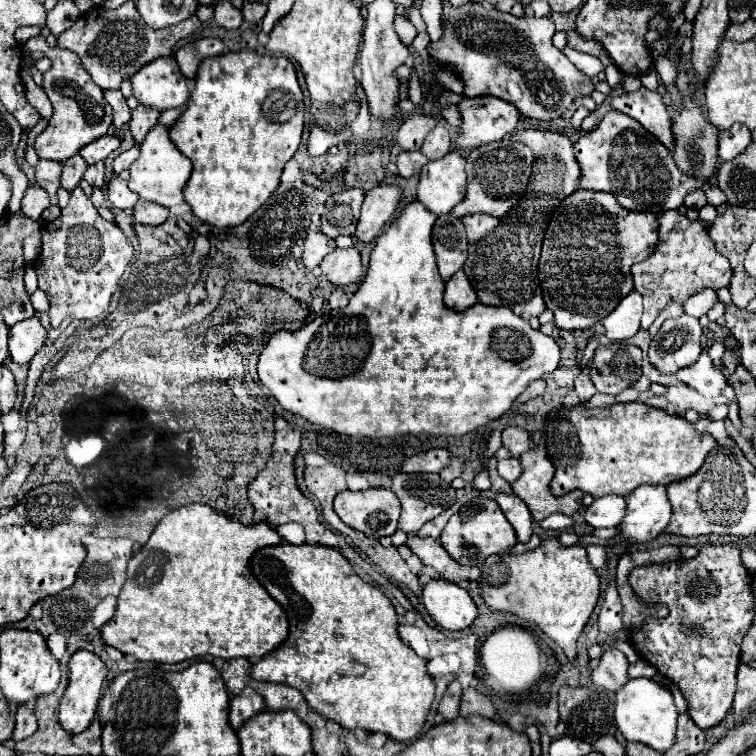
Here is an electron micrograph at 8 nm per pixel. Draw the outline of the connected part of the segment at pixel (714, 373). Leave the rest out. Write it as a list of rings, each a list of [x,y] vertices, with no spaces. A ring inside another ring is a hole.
[[[702,352],[698,362],[690,364],[690,368],[682,368],[682,372],[676,372],[674,376],[684,384],[692,386],[694,390],[698,390],[706,398],[720,396],[722,388],[726,386],[724,376],[712,366],[712,360],[706,352]]]

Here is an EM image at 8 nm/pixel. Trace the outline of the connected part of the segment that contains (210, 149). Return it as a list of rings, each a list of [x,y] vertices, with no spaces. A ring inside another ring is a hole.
[[[240,50],[240,52],[228,52],[228,54],[220,54],[214,58],[206,58],[200,64],[200,70],[196,74],[196,88],[190,94],[188,100],[188,108],[184,110],[184,114],[176,120],[176,124],[170,128],[170,140],[180,148],[180,152],[184,156],[188,156],[194,164],[192,176],[186,182],[186,190],[184,190],[184,200],[190,204],[192,212],[196,218],[200,218],[202,222],[210,224],[210,226],[218,226],[218,228],[230,228],[230,226],[240,226],[242,222],[246,222],[270,196],[272,192],[278,188],[280,184],[280,176],[282,176],[282,168],[284,164],[294,156],[294,152],[300,146],[302,140],[302,130],[304,130],[304,102],[302,102],[302,90],[298,86],[296,80],[296,70],[292,66],[292,62],[284,56],[272,56],[272,54],[258,54],[252,50]]]

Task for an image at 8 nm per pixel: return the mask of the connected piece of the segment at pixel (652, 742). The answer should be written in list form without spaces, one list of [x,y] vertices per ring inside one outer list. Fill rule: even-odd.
[[[650,678],[628,680],[618,692],[614,702],[614,720],[618,730],[628,742],[642,742],[654,750],[668,750],[676,738],[676,706],[670,690]]]

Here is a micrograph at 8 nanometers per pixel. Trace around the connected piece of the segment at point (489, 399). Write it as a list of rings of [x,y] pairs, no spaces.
[[[418,200],[408,204],[404,208],[404,212],[376,240],[376,246],[374,246],[370,254],[366,278],[360,284],[360,288],[356,290],[356,294],[350,298],[346,308],[320,314],[318,318],[314,318],[310,324],[302,326],[300,330],[294,330],[294,332],[278,330],[278,332],[274,332],[270,336],[266,348],[258,356],[258,376],[260,376],[260,382],[270,390],[270,394],[282,404],[284,410],[288,410],[292,414],[298,414],[298,416],[306,418],[312,424],[330,428],[330,430],[346,434],[346,436],[394,438],[394,436],[418,436],[422,435],[422,432],[426,436],[464,436],[468,432],[474,432],[480,426],[488,424],[490,420],[496,420],[502,414],[506,414],[510,410],[510,406],[512,406],[512,402],[528,388],[530,382],[534,382],[538,378],[544,378],[546,374],[550,374],[550,372],[554,372],[558,368],[558,364],[560,364],[560,348],[558,348],[558,344],[550,336],[542,334],[540,330],[534,330],[528,324],[528,320],[516,316],[510,308],[484,306],[480,302],[470,306],[464,312],[454,312],[454,310],[446,308],[446,304],[442,300],[444,282],[440,280],[440,274],[438,274],[438,268],[436,268],[432,238],[430,238],[434,220],[436,220],[436,216],[430,214]]]

